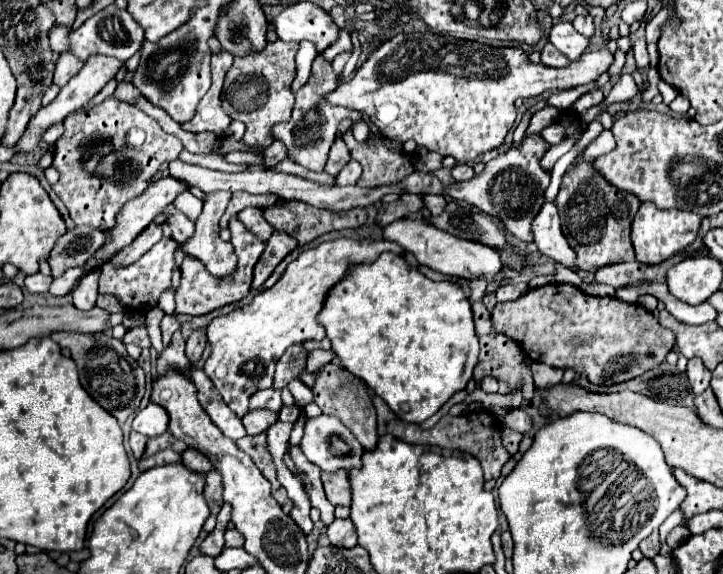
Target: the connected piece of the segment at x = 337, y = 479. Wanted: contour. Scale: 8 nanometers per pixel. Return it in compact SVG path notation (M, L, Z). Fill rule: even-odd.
M322 472L322 482L324 482L326 498L334 506L350 506L352 504L352 490L350 490L348 472L336 472L336 474Z

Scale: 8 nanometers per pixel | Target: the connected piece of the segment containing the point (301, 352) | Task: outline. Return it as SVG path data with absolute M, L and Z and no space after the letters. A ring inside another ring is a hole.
M302 344L290 346L284 356L276 364L274 388L284 388L290 380L294 380L306 368L306 348Z

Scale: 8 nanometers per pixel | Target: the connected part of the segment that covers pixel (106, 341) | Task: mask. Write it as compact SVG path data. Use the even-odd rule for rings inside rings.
M58 332L54 334L52 340L58 342L60 348L70 350L78 366L80 384L84 386L84 390L120 424L124 424L126 418L138 410L140 400L144 396L144 370L128 354L124 358L124 344L120 340L108 336L106 332L96 332L96 334Z

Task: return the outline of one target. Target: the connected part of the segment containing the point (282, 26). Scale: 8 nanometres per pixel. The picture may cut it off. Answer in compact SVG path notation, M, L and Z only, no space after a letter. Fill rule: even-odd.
M298 2L282 10L272 26L276 36L284 42L310 40L316 44L318 52L324 52L338 36L338 26L332 22L332 16L312 2Z

